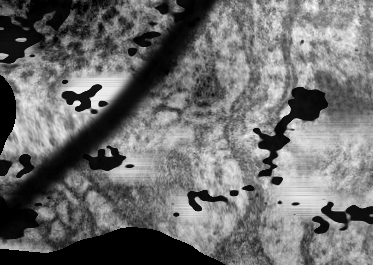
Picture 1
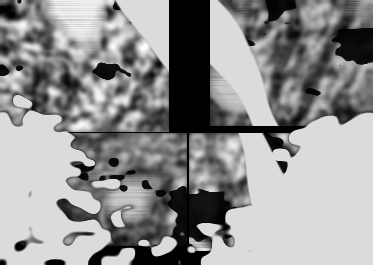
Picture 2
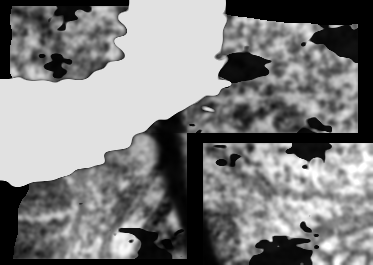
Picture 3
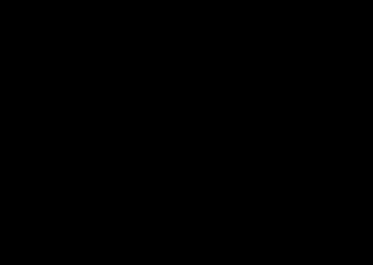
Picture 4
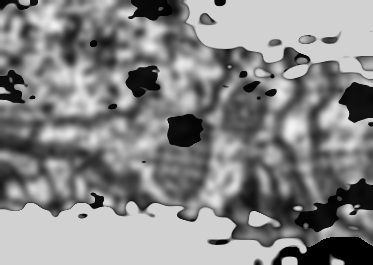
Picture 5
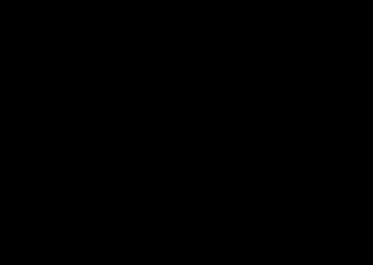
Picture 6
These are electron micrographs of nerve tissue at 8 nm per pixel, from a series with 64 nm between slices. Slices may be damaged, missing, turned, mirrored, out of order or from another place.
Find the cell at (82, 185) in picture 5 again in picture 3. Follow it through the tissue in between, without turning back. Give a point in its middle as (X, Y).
(330, 246)

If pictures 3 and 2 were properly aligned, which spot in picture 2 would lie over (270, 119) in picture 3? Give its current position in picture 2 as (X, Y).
(51, 85)

